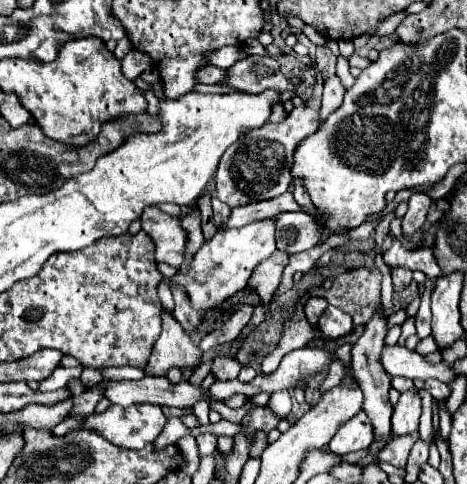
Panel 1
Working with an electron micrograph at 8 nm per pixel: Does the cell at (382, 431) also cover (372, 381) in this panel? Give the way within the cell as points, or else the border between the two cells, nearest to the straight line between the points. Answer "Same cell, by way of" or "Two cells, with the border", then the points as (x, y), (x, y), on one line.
Same cell, by way of (376, 406)

